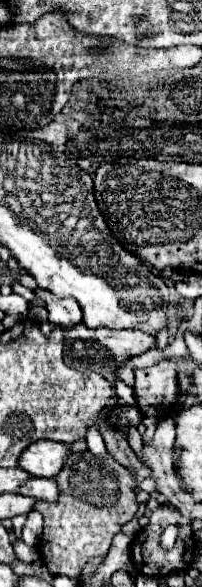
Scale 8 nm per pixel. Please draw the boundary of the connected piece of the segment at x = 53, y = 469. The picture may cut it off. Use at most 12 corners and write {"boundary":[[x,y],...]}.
{"boundary":[[33,442],[19,468],[37,478],[55,478],[67,460],[61,442]]}

